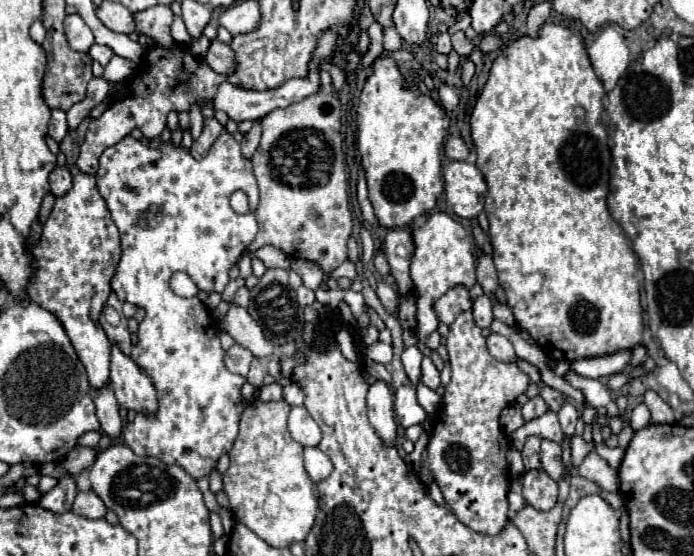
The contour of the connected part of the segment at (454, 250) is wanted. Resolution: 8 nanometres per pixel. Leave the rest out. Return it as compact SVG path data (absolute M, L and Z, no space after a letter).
M445 212L431 214L423 226L413 230L413 240L415 240L415 254L411 260L411 278L415 282L415 294L417 294L417 320L419 320L417 336L419 340L425 340L439 326L433 312L433 302L439 296L443 296L451 286L461 284L471 288L477 282L475 254L467 230Z

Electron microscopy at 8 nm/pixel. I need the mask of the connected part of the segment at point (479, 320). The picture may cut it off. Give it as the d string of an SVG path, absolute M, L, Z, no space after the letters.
M481 296L475 300L475 306L473 306L473 316L475 316L475 324L479 328L489 328L491 322L493 322L493 312L491 312L491 300L489 296Z

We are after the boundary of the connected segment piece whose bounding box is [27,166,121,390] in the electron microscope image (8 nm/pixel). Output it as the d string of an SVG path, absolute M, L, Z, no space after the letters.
M71 168L73 188L59 196L53 212L43 224L43 234L31 250L33 278L27 282L29 300L51 310L67 330L67 336L87 370L93 390L109 386L109 348L111 342L99 324L101 308L111 292L109 280L119 262L119 230L103 202L95 176Z

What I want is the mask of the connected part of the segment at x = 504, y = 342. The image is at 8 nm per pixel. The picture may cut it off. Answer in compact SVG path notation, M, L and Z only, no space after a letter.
M491 334L489 338L487 338L487 346L489 346L489 352L491 352L491 356L495 356L497 360L501 360L501 362L517 362L517 354L515 354L515 350L513 350L513 344L505 338L505 336L501 336L501 334Z

